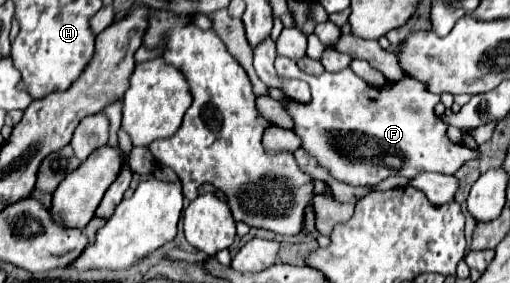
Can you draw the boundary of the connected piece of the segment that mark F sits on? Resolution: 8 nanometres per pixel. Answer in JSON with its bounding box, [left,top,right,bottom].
[275,57,479,187]

